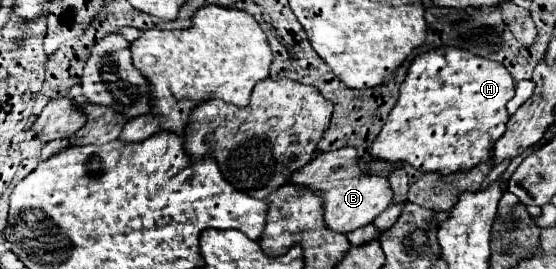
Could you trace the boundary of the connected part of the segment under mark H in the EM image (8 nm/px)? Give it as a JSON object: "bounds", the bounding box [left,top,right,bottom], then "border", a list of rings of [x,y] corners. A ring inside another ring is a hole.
{"bounds":[371,46,515,176],"border":[[[441,46],[437,50],[417,56],[409,68],[405,82],[401,84],[401,94],[391,110],[383,130],[373,140],[371,156],[373,160],[385,162],[407,162],[419,172],[435,172],[447,176],[459,170],[471,170],[481,162],[489,162],[493,144],[505,134],[509,120],[505,104],[515,96],[515,80],[505,66],[475,56],[469,50]]]}

